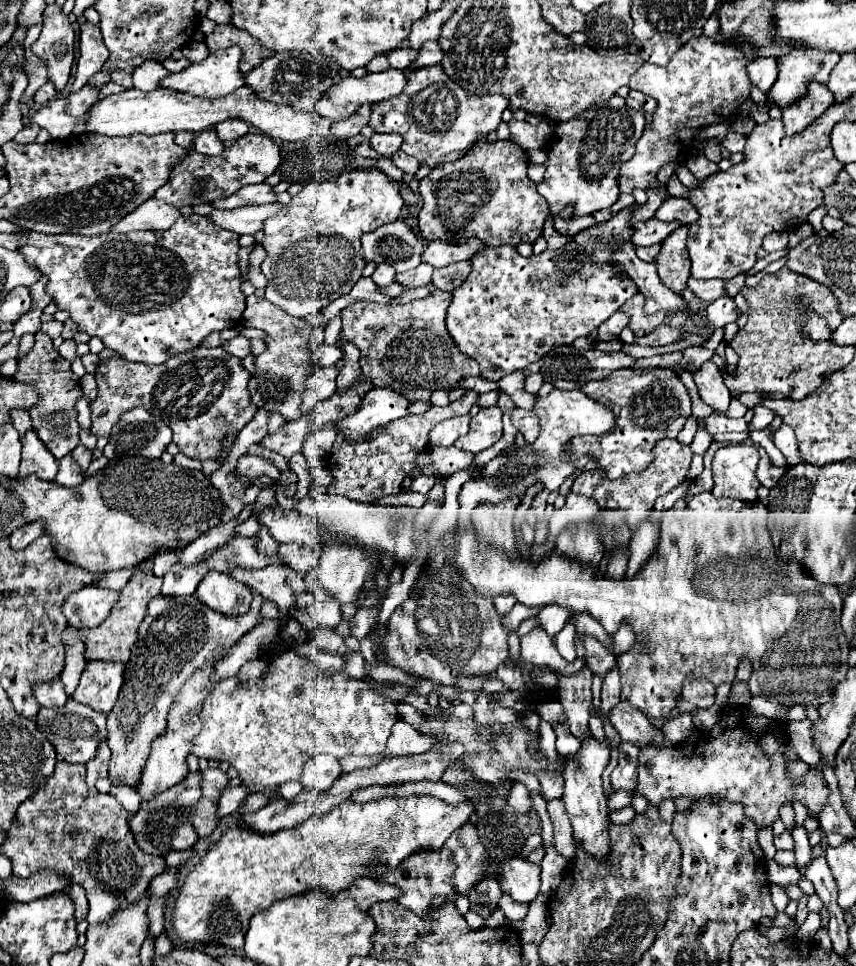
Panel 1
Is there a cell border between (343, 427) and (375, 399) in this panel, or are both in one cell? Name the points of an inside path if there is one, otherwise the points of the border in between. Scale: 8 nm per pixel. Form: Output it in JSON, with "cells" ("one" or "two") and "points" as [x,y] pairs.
{"cells":"one","points":[[369,412]]}

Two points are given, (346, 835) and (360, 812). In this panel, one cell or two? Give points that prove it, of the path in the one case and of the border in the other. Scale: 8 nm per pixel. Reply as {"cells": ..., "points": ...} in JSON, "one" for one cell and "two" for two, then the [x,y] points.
{"cells":"one","points":[[358,828]]}

